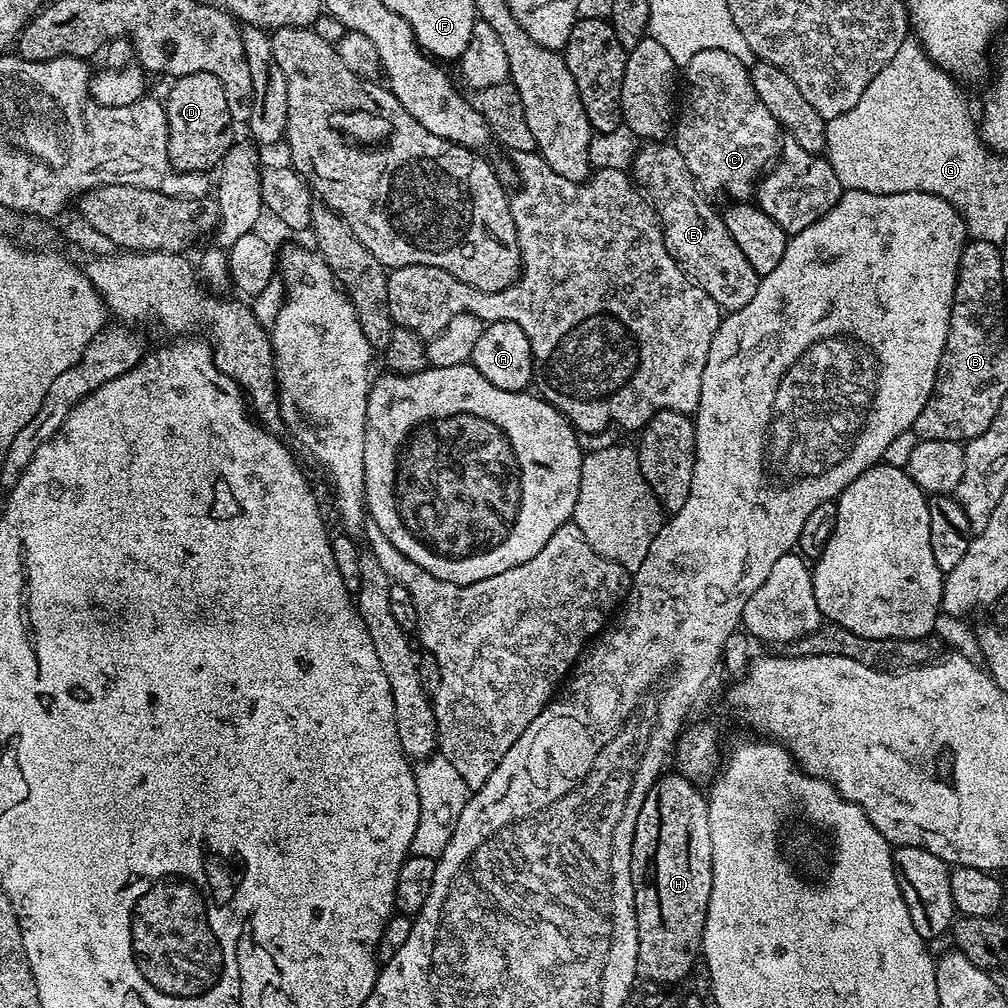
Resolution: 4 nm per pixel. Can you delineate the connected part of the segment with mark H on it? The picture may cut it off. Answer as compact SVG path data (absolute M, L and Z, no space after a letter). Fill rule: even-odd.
M662 774L654 782L654 786L650 786L650 794L646 794L646 802L642 802L642 810L638 810L638 826L634 826L634 842L632 843L632 853L630 854L630 874L632 875L632 885L634 886L634 906L636 907L636 921L638 922L638 962L636 963L639 975L645 980L652 980L655 984L662 984L665 986L676 986L679 980L687 981L690 973L693 971L694 965L698 960L698 953L702 948L702 941L704 939L704 923L706 922L706 910L708 909L708 903L710 902L710 890L712 889L712 855L714 854L714 846L710 842L710 814L708 813L708 798L702 791L699 792L697 785L691 780L687 780L686 777L673 774Z

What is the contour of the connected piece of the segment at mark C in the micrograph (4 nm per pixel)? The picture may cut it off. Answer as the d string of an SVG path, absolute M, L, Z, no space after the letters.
M712 49L704 50L700 54L695 54L694 58L682 68L682 92L684 88L684 101L679 101L678 115L674 120L674 143L677 150L682 154L682 158L686 162L686 166L690 170L690 174L694 174L696 184L700 191L709 197L729 196L729 201L751 201L753 199L758 181L768 171L770 165L780 154L780 146L782 143L782 129L780 123L774 118L774 114L770 114L770 110L766 110L762 98L758 98L758 94L752 85L752 74L749 65L744 64L732 54L728 54L724 50Z

